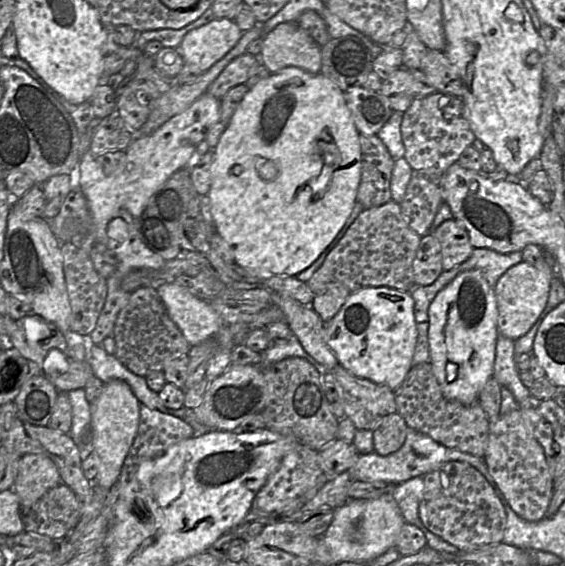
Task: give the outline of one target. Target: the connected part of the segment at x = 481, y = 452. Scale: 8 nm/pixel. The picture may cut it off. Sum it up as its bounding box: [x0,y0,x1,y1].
[393,362,490,458]

